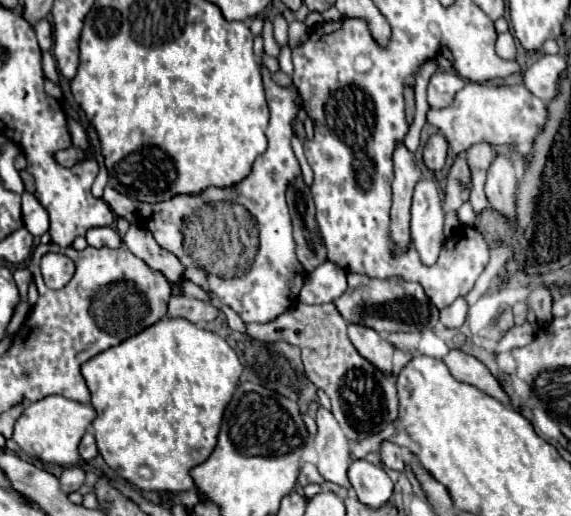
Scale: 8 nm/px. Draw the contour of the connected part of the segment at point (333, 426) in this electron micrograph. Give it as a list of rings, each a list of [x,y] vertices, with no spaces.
[[[321,404],[317,408],[315,422],[317,422],[317,433],[314,436],[308,436],[305,440],[300,465],[306,462],[316,463],[323,480],[349,488],[351,486],[347,480],[347,468],[351,464],[349,440],[339,428],[339,422],[335,420],[335,416]]]

